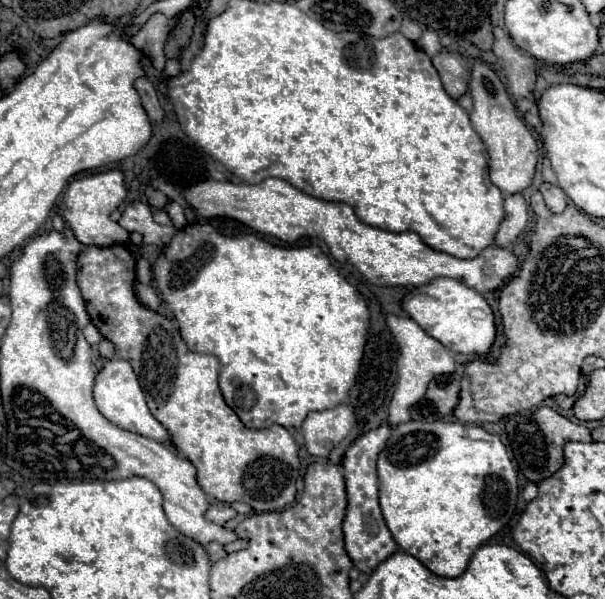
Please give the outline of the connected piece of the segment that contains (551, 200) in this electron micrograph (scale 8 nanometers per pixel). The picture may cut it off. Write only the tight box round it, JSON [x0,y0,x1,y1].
[539,182,569,212]

